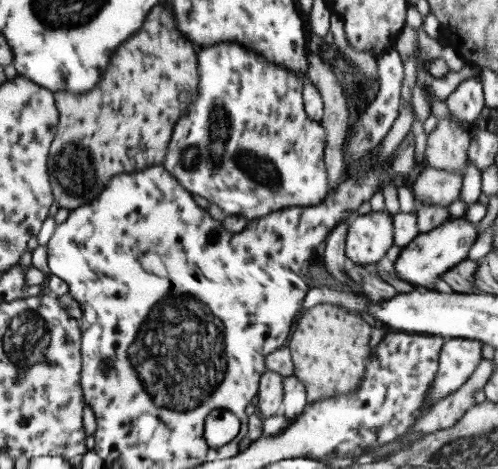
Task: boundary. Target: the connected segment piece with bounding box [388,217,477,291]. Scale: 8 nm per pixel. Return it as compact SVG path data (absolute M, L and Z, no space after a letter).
M463 217L445 220L429 233L419 233L405 247L401 247L397 259L388 267L397 278L409 285L421 286L422 291L435 290L435 282L441 279L442 274L466 259L469 246L476 240L476 229L475 224Z

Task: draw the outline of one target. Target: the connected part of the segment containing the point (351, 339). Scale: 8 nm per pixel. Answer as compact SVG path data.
M319 303L298 313L285 346L290 352L293 376L304 386L306 404L337 394L347 396L357 390L370 354L369 328L359 314L329 303Z

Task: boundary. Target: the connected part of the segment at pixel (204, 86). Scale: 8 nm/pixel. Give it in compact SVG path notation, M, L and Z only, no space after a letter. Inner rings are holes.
M221 41L204 47L196 47L196 54L197 74L199 74L197 94L193 97L192 102L189 102L185 114L181 114L181 118L173 126L173 134L171 134L167 145L161 165L162 168L167 170L186 191L189 191L192 195L195 194L195 196L205 198L211 204L215 204L226 216L241 215L247 220L258 219L271 211L288 206L313 206L321 203L323 197L332 190L329 188L329 180L325 173L323 161L326 133L320 126L319 121L310 120L305 115L301 94L304 78L295 75L293 71L289 71L289 69L285 69L281 65L275 65L275 63L267 61L263 55L251 49L245 49L243 45L233 41Z

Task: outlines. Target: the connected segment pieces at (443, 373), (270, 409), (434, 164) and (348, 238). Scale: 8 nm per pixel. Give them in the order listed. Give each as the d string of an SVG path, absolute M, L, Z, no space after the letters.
M445 338L438 354L437 372L425 393L425 409L422 413L427 412L441 398L455 392L471 377L482 359L481 345L481 341Z
M264 370L258 383L257 406L260 418L280 412L282 403L282 377L271 370Z
M454 118L439 120L435 129L426 136L426 165L434 170L459 171L467 166L466 152L470 144L467 132L463 132Z
M385 210L352 217L345 232L344 254L347 260L358 265L371 265L384 260L386 250L392 245L392 229L391 215Z

